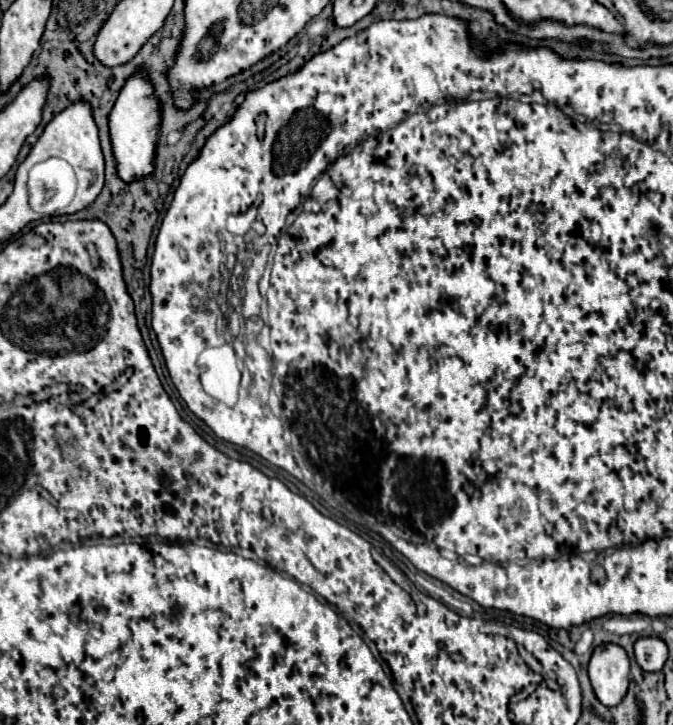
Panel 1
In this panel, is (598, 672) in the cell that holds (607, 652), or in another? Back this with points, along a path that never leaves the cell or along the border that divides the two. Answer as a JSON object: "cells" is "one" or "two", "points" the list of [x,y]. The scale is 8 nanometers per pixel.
{"cells":"one","points":[[597,663]]}

